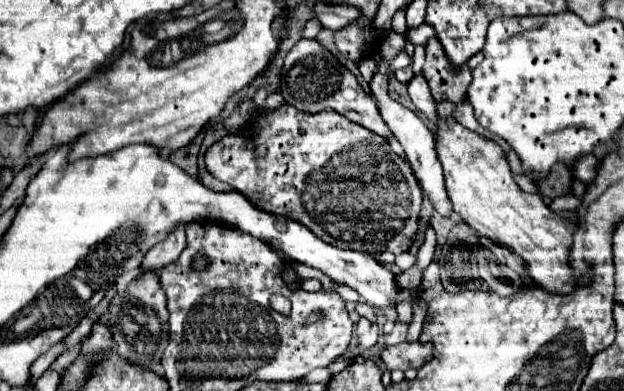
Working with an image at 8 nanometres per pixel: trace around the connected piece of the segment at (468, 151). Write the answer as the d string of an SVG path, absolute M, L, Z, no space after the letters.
M454 117L438 119L434 135L436 153L444 167L446 189L454 211L462 221L466 221L476 233L492 237L520 255L530 279L538 287L550 293L570 293L576 287L574 281L578 281L568 263L576 223L556 215L540 195L522 191L512 177L504 149L494 141L466 131L454 121Z

